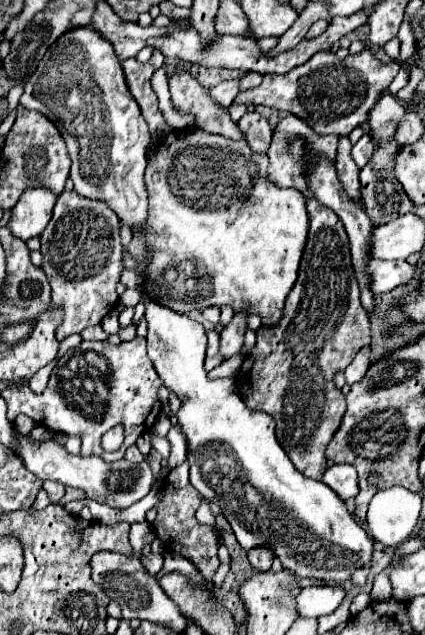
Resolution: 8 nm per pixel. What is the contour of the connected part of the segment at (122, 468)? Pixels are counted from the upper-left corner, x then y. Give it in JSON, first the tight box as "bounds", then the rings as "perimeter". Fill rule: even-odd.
{"bounds":[20,435,154,509],"perimeter":[[[20,435],[20,453],[24,465],[40,479],[52,479],[60,481],[62,485],[70,485],[76,489],[82,489],[88,499],[94,499],[98,503],[104,503],[112,509],[128,509],[132,503],[140,501],[148,495],[150,487],[154,485],[154,475],[150,469],[150,455],[142,463],[130,463],[126,459],[116,463],[106,463],[100,457],[80,457],[80,455],[68,455],[64,445],[56,443],[54,439],[42,441],[38,445],[30,443],[26,435]]]}

